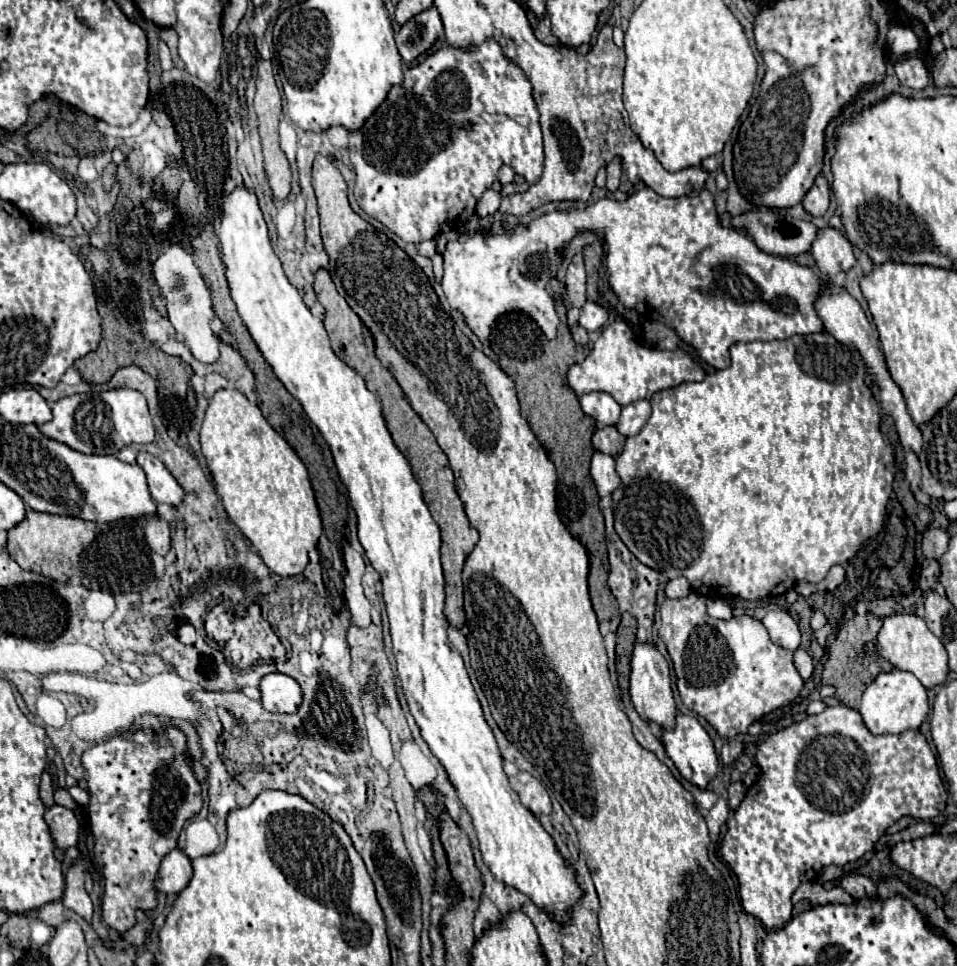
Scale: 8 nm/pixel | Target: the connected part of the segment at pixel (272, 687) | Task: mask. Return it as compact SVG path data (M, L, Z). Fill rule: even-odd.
M267 674L261 678L261 700L267 712L291 714L301 704L301 688L287 674Z

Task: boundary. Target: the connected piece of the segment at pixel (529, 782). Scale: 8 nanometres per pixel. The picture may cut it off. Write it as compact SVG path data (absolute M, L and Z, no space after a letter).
M519 772L511 778L513 790L519 794L521 804L531 810L535 816L549 814L551 812L551 798L545 790L545 786L533 778L529 772Z

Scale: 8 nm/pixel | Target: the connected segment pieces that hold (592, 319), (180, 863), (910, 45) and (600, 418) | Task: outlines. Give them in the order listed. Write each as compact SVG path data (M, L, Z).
M587 300L585 306L581 308L579 324L581 324L587 332L595 332L595 330L601 330L601 326L607 322L607 318L609 318L609 310L607 310L605 306Z
M175 848L163 858L155 886L165 894L179 894L191 882L191 876L193 876L191 858L183 854L183 850Z
M901 24L891 28L891 32L887 34L887 42L889 42L889 50L897 58L907 58L919 52L919 38L911 32L911 28Z
M589 392L589 394L583 394L579 398L581 402L581 408L587 416L591 416L593 420L605 424L605 426L613 426L617 424L619 420L619 414L621 414L621 406L605 392Z

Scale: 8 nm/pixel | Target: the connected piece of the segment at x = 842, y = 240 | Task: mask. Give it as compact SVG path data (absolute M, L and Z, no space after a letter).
M831 226L819 228L819 236L813 242L811 254L821 274L831 278L839 272L847 272L855 264L851 242Z

